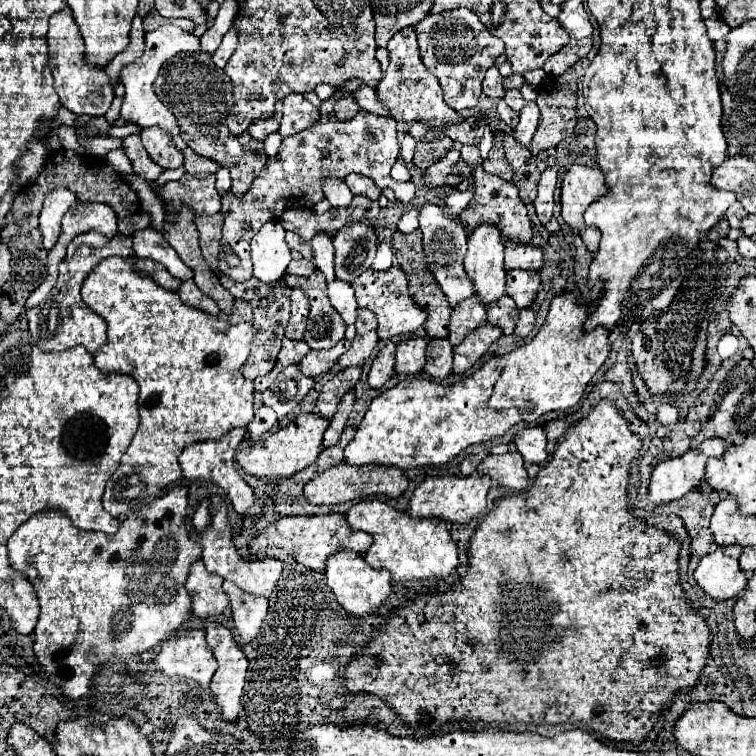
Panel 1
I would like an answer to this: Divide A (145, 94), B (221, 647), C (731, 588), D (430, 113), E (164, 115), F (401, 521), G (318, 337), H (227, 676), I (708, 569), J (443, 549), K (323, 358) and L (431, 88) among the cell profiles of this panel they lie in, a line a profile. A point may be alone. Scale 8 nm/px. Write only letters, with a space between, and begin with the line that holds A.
A E
B H
C I
D L
F J
G
K

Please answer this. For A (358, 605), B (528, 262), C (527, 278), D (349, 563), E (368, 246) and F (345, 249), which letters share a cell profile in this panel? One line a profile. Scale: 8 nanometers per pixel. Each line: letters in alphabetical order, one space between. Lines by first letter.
A D
B
C
E F

